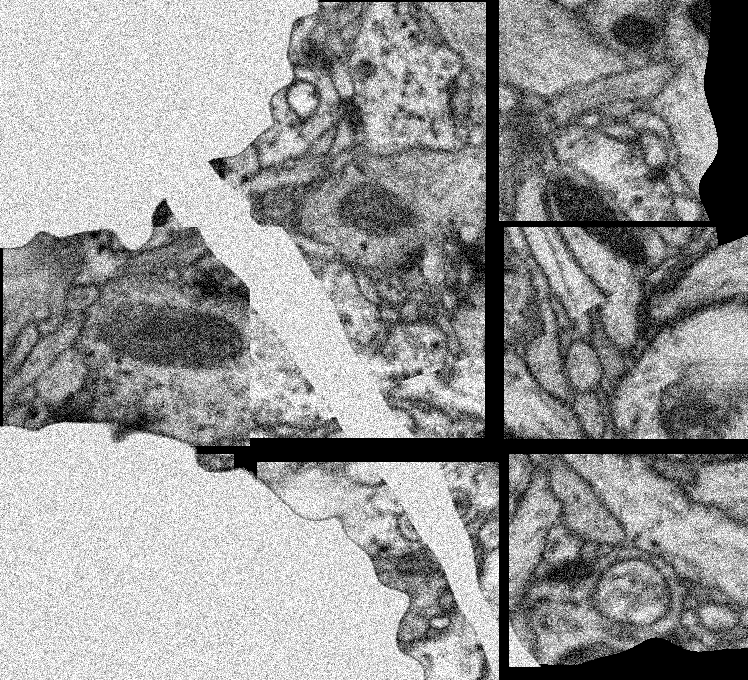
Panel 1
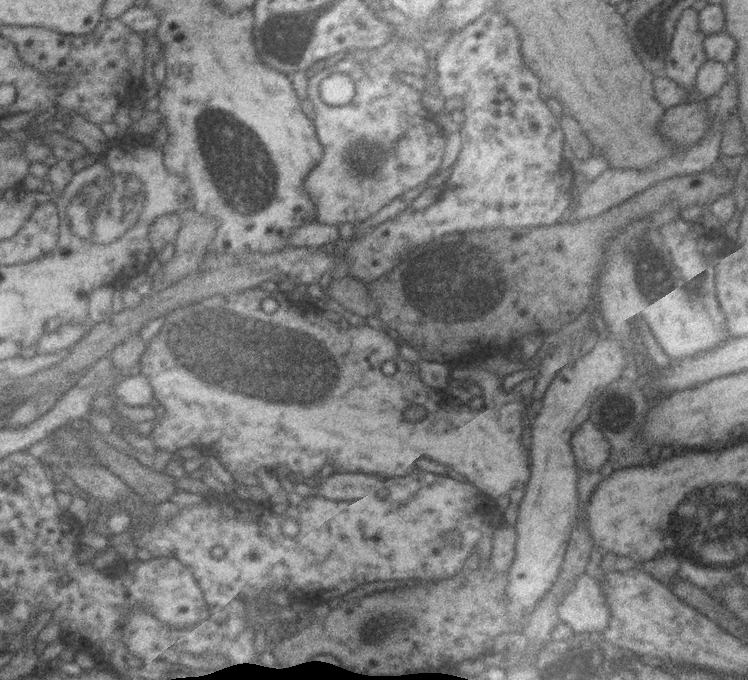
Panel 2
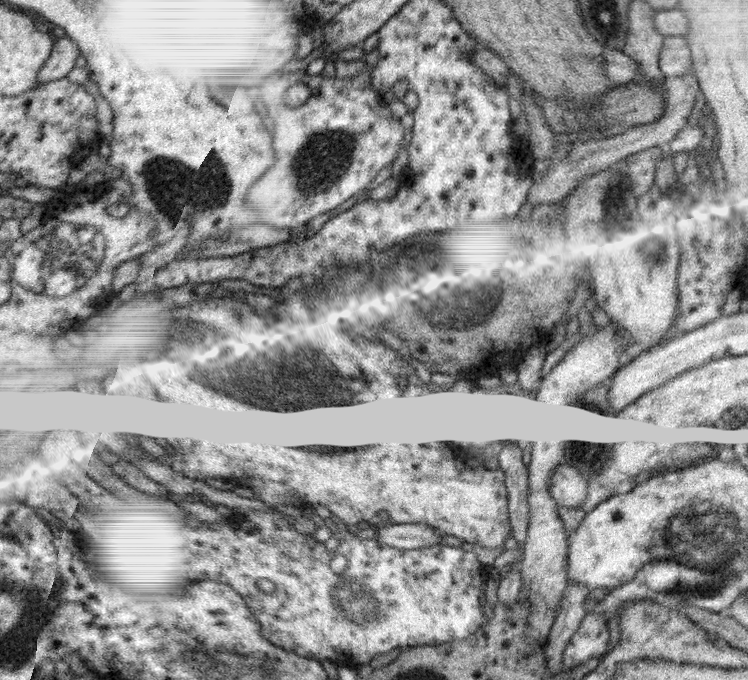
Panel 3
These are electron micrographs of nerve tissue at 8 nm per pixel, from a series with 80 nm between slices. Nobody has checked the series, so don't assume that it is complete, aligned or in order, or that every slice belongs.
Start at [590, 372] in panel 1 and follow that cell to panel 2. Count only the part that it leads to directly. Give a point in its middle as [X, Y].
[590, 449]

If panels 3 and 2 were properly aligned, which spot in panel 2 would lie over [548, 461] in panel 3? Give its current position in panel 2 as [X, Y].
[563, 404]

